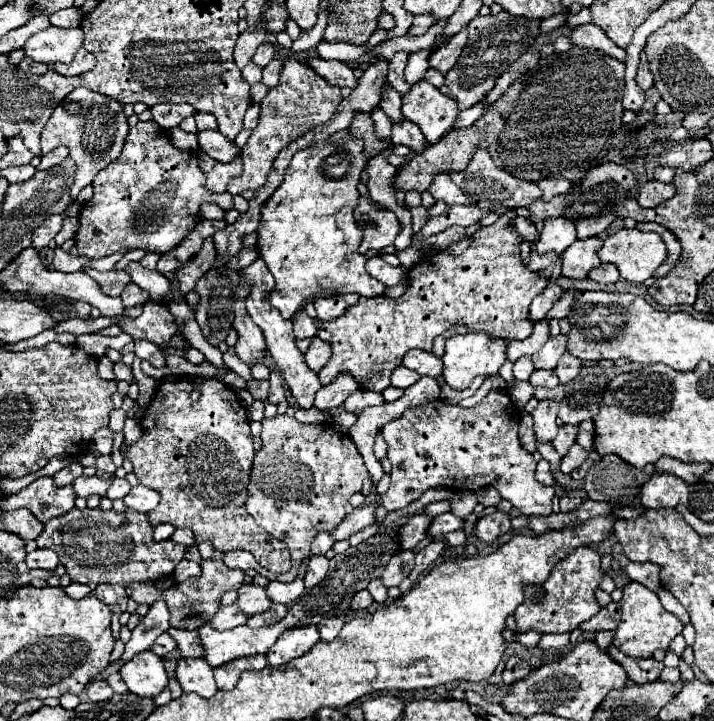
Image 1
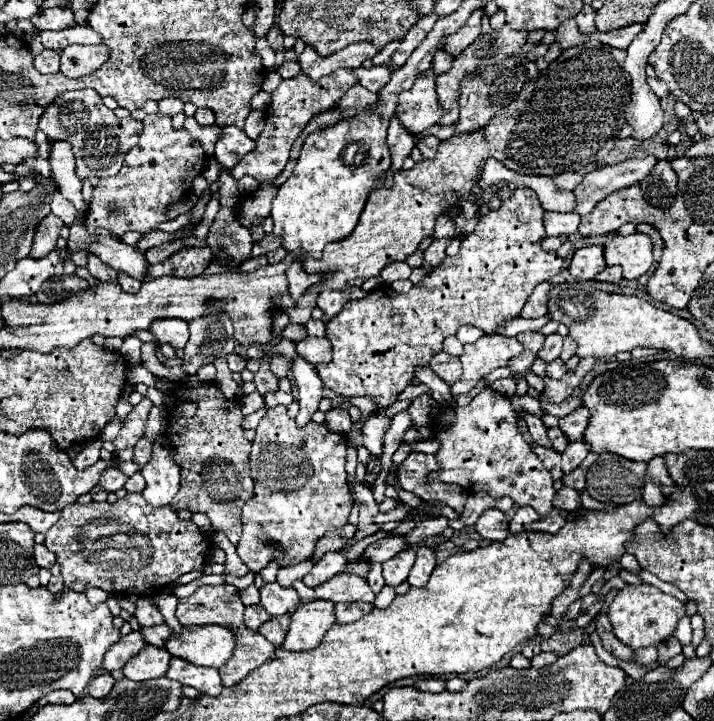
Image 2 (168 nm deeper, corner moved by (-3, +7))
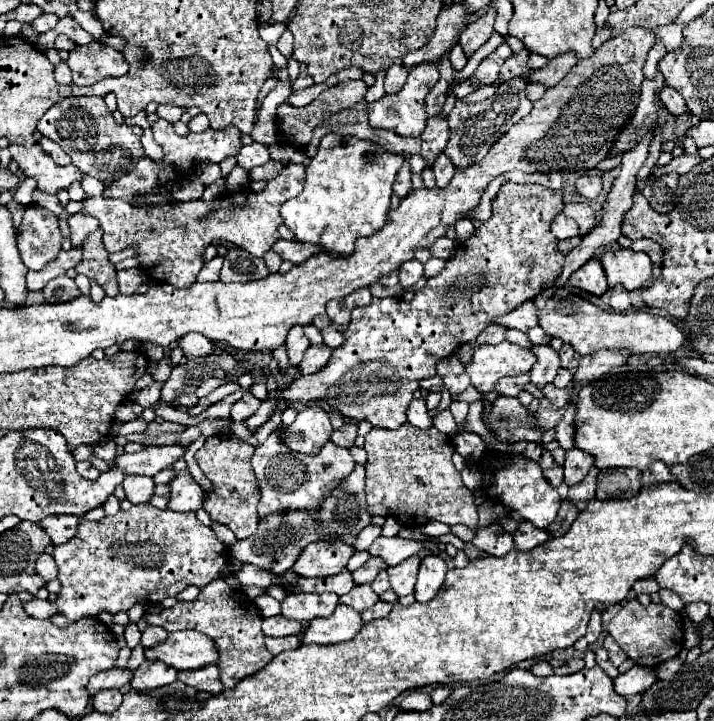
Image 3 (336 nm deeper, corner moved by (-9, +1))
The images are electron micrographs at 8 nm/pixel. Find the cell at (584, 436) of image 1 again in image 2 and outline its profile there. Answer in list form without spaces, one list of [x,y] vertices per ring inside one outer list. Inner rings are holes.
[[[583,406],[559,420],[559,428],[561,428],[561,432],[565,434],[565,438],[569,442],[583,440],[583,432],[585,432],[587,424],[589,424],[589,410],[583,408]]]

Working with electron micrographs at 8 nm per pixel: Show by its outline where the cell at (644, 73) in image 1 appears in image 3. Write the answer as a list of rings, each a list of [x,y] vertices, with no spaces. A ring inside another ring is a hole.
[[[669,84],[663,86],[659,98],[661,98],[661,102],[665,104],[665,108],[667,108],[673,116],[679,116],[679,114],[683,114],[683,112],[687,110],[687,108],[685,108],[685,100],[681,98],[681,94],[679,94],[675,88],[671,88]]]

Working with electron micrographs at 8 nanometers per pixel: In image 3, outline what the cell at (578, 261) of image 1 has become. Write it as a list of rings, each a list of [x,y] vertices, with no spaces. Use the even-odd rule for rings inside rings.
[[[591,258],[589,262],[585,262],[585,266],[581,266],[581,270],[575,270],[571,274],[569,282],[573,286],[577,286],[585,292],[597,294],[597,296],[601,296],[609,288],[607,278],[605,278],[605,270],[597,258]]]

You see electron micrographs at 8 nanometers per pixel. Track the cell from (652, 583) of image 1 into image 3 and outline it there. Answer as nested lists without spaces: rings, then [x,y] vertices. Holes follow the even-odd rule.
[[[641,578],[641,580],[637,580],[635,584],[633,584],[633,592],[635,592],[635,596],[637,594],[653,594],[653,592],[657,592],[659,590],[659,584],[653,580],[653,578]]]

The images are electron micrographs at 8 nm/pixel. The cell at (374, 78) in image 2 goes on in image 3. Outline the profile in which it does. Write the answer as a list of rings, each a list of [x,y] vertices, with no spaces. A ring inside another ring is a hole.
[[[403,64],[391,66],[391,70],[387,72],[387,80],[385,80],[385,94],[397,94],[401,90],[401,86],[407,80],[407,68]]]

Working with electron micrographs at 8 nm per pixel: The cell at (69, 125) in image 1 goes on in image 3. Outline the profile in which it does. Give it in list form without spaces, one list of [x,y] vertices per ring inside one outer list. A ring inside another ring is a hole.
[[[69,96],[51,106],[43,118],[37,124],[37,130],[55,140],[73,160],[73,164],[85,172],[97,178],[103,184],[111,184],[113,180],[121,178],[133,166],[141,156],[145,156],[143,146],[141,146],[141,134],[143,130],[139,126],[127,126],[127,124],[117,124],[105,106],[103,98],[99,96]]]

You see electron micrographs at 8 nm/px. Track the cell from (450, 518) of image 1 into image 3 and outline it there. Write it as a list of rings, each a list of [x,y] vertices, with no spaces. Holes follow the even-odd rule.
[[[379,536],[375,538],[375,542],[371,544],[369,552],[371,556],[381,556],[389,566],[395,566],[399,562],[403,562],[405,558],[419,554],[423,550],[423,542],[419,540],[403,540],[403,538],[385,538]]]

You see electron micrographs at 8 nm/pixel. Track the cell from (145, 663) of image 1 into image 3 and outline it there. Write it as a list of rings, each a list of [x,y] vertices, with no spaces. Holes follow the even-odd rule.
[[[143,662],[135,672],[131,686],[139,692],[147,692],[165,684],[171,684],[177,680],[177,670],[173,666],[165,666],[163,662]]]

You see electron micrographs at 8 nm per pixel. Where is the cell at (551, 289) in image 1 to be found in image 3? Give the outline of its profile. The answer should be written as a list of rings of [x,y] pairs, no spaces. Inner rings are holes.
[[[533,300],[521,304],[517,310],[513,310],[511,314],[507,314],[505,318],[497,318],[493,320],[497,324],[503,324],[507,328],[517,328],[521,332],[529,332],[531,328],[539,326],[539,318],[537,318],[537,306]]]

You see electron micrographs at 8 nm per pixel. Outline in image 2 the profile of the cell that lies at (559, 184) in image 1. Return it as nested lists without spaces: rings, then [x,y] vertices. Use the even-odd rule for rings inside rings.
[[[563,172],[563,174],[557,174],[553,180],[555,180],[555,184],[559,184],[559,188],[573,190],[583,180],[583,176],[579,172]]]

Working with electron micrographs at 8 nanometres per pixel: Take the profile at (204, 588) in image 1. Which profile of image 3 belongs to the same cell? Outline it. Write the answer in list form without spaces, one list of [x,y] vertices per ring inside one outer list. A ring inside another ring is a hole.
[[[213,580],[209,586],[201,588],[199,598],[191,602],[177,602],[173,608],[163,610],[159,614],[147,614],[147,624],[163,626],[167,632],[175,630],[197,630],[207,634],[217,642],[219,648],[219,670],[223,674],[223,686],[235,688],[245,676],[261,670],[271,662],[271,654],[265,648],[263,630],[261,630],[261,614],[253,600],[235,588],[229,588],[225,580]]]

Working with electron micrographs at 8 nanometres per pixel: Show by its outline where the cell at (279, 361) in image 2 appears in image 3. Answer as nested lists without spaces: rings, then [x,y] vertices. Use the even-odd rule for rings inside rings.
[[[295,326],[295,328],[289,332],[285,346],[287,346],[289,364],[291,364],[291,366],[299,366],[299,362],[301,362],[301,358],[303,358],[303,352],[311,346],[311,342],[309,342],[309,338],[303,334],[303,330],[301,330],[299,326]]]

